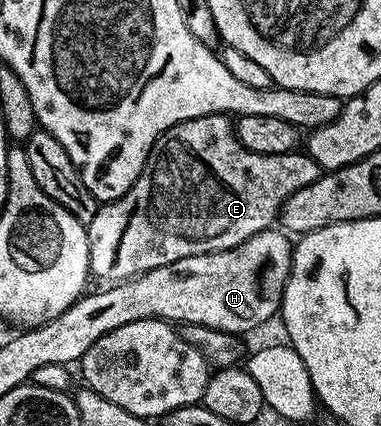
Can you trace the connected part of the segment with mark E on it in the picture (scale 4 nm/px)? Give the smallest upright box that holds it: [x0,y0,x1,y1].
[86,115,322,284]

